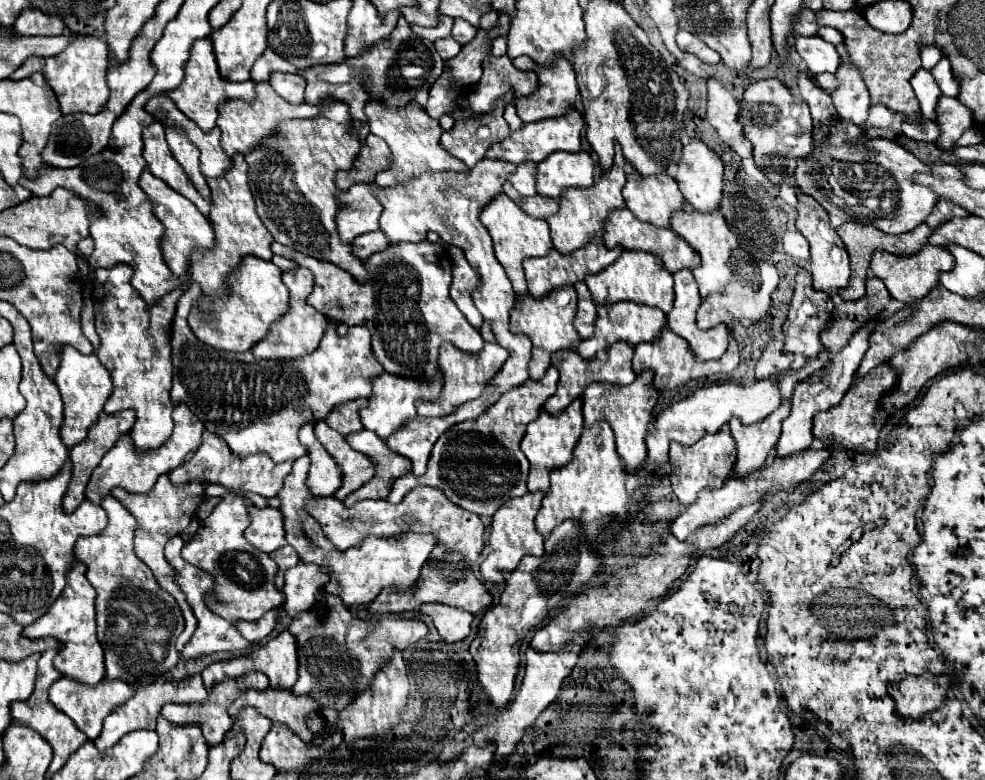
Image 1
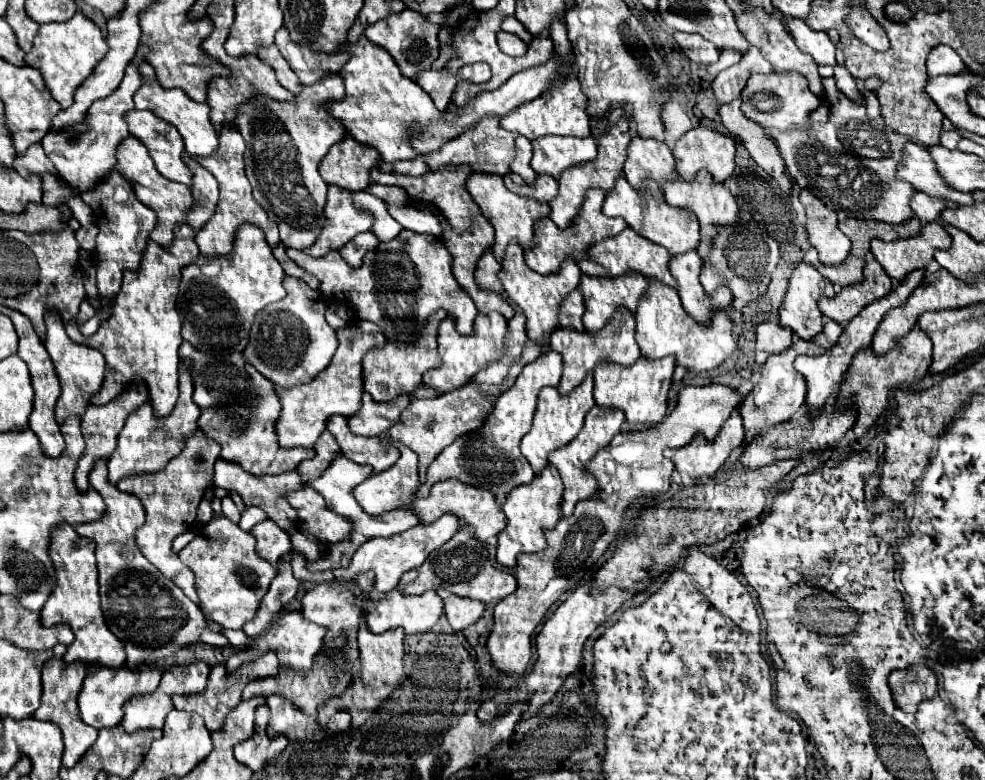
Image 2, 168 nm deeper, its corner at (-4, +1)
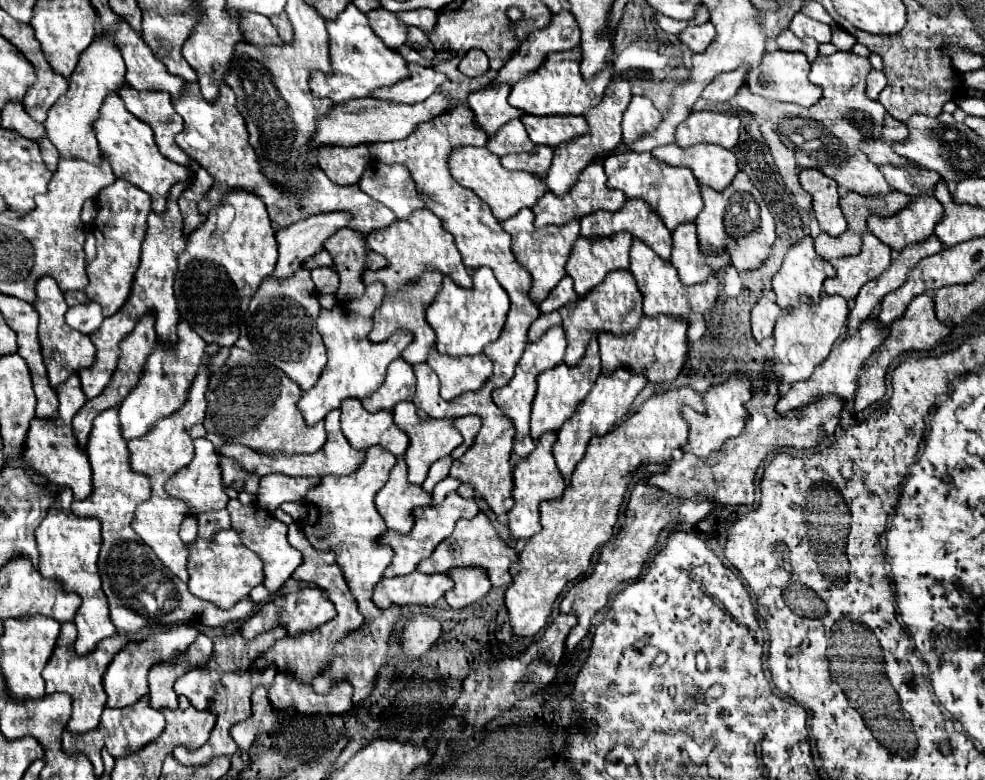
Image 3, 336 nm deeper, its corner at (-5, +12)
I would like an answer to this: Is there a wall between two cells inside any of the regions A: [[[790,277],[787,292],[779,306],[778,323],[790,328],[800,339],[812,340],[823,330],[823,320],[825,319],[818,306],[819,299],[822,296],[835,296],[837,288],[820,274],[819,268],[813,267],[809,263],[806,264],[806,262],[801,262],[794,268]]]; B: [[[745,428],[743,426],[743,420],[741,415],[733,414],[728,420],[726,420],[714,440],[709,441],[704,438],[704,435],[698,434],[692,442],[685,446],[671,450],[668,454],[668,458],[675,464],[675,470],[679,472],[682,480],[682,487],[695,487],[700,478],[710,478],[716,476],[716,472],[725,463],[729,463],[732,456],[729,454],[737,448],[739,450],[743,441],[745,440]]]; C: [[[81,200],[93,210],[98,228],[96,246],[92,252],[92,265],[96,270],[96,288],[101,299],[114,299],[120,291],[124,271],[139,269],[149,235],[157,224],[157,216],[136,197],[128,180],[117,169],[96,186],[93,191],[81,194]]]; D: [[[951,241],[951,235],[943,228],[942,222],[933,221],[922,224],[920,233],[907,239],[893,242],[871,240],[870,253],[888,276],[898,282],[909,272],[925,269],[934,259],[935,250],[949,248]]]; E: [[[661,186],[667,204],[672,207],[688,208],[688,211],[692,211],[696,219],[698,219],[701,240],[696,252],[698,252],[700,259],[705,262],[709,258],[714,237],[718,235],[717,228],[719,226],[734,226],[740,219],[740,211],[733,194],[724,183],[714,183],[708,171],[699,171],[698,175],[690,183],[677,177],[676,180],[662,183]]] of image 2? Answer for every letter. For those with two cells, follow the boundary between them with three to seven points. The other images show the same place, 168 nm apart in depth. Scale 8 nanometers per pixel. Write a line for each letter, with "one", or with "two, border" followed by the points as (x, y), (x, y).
A: one
B: one
C: one
D: one
E: one

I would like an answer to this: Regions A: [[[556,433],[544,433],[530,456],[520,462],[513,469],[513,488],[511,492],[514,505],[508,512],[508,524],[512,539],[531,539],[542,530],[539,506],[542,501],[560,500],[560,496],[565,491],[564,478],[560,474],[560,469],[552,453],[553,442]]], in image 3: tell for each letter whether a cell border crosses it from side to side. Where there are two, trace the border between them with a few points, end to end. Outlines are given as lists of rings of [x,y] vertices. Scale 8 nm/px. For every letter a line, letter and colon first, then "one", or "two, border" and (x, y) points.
A: one

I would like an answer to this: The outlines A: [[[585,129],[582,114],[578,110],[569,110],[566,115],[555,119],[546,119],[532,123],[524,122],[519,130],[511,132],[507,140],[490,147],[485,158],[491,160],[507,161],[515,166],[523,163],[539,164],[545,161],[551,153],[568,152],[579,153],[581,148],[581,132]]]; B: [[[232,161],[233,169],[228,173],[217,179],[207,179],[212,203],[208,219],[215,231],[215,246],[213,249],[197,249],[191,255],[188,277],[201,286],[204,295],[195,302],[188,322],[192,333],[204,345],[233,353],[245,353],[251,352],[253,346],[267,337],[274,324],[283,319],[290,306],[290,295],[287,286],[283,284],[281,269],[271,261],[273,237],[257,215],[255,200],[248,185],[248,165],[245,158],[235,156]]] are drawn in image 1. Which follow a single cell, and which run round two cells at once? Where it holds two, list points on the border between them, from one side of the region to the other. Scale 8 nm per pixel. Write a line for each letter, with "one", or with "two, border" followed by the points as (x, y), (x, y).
A: one
B: two, border (270, 261), (247, 255), (229, 277), (230, 292), (228, 295), (213, 299), (204, 294)

